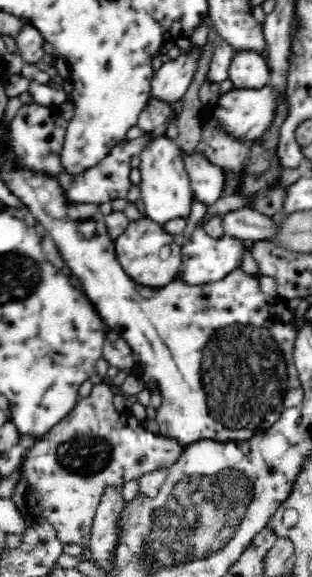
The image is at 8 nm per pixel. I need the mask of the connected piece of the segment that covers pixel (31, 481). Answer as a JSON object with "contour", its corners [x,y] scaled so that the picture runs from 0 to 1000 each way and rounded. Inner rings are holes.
{"contour":[[[340,659],[321,667],[298,667],[282,688],[256,692],[218,723],[122,757],[93,789],[80,792],[74,815],[90,832],[90,853],[77,868],[96,894],[141,898],[163,906],[202,941],[282,948],[298,899],[333,851],[356,842],[394,842],[401,835],[446,830],[513,809],[542,811],[583,785],[587,775],[554,757],[471,747],[449,733],[420,731],[391,740],[388,716],[365,705],[369,681],[372,674]]]}

